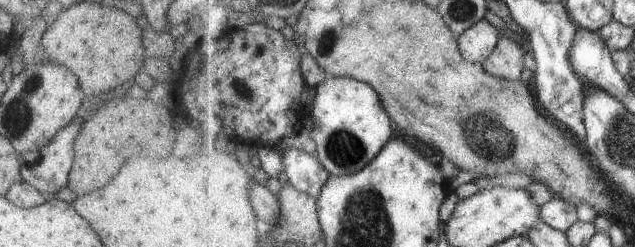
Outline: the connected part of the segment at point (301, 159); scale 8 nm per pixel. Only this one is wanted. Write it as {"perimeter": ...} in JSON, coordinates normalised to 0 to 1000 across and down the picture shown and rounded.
{"perimeter":[[[458,599],[446,615],[446,672],[454,737],[496,806],[504,794],[521,709],[501,632],[472,603]]]}

